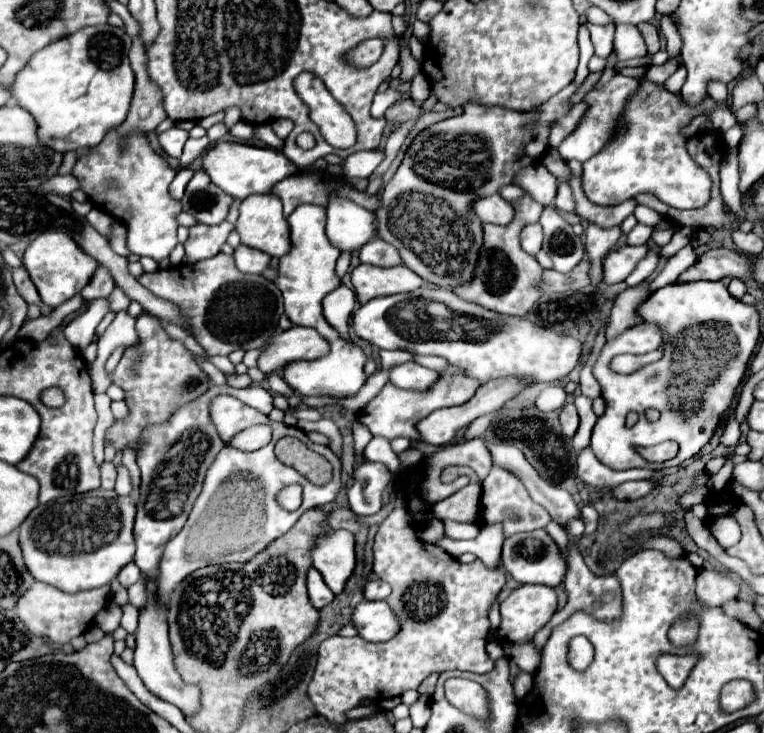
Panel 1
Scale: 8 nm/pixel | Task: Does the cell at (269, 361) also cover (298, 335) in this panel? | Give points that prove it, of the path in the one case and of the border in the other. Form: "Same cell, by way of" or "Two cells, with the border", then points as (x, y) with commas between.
Same cell, by way of (287, 351)

